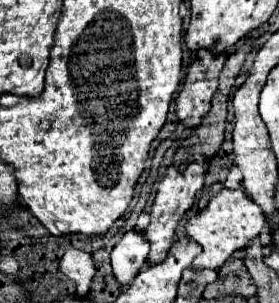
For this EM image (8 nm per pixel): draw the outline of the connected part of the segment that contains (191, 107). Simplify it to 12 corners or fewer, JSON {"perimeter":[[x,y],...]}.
{"perimeter":[[199,51],[175,99],[177,119],[199,127],[227,55]]}

